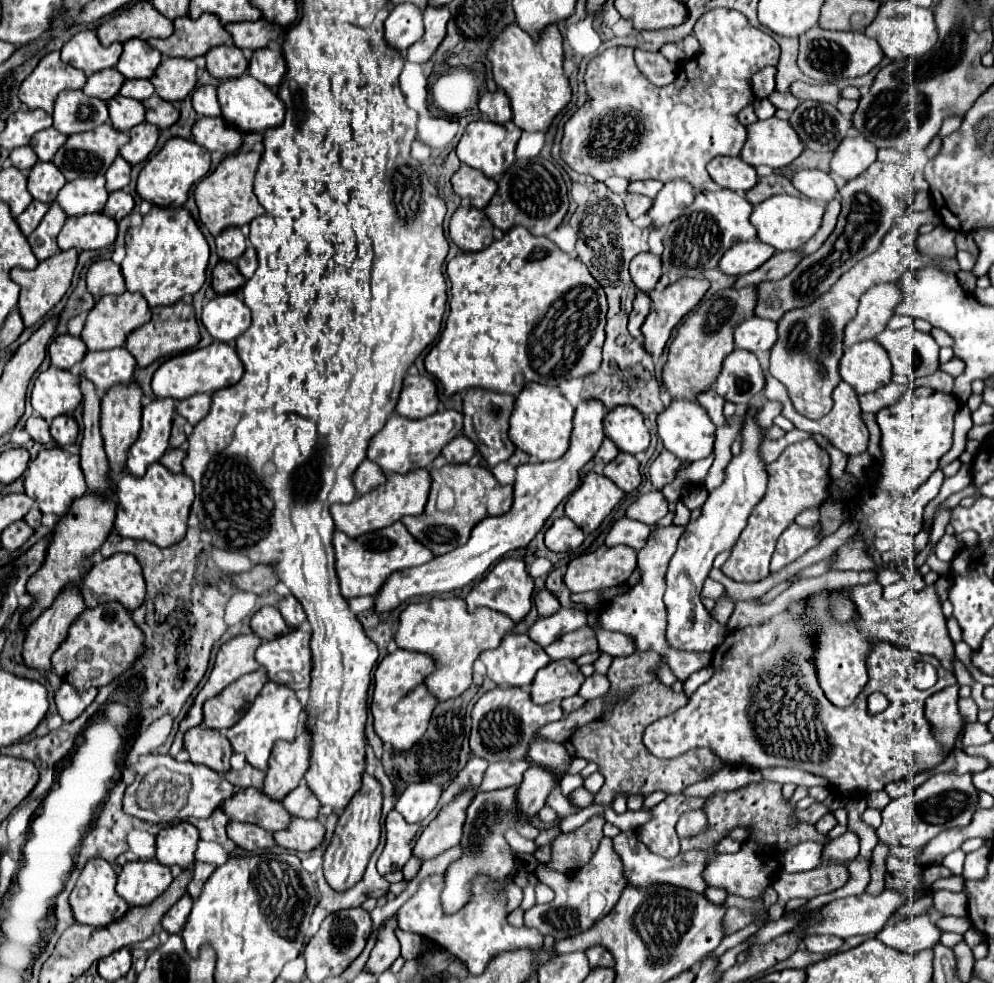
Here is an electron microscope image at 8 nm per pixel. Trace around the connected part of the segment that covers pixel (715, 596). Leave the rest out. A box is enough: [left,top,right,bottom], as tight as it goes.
[700,580,724,600]

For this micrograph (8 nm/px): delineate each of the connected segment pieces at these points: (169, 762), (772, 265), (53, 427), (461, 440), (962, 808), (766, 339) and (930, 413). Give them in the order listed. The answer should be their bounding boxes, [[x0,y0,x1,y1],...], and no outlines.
[[130,756,236,820],[734,252,800,288],[50,416,78,446],[442,436,476,464],[878,774,978,848],[734,316,776,371],[876,386,960,496]]

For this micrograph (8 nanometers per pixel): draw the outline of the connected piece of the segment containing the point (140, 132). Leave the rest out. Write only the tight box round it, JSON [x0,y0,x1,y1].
[120,122,158,166]

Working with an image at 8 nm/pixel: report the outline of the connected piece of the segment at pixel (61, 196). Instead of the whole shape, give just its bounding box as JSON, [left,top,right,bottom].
[56,176,108,216]

